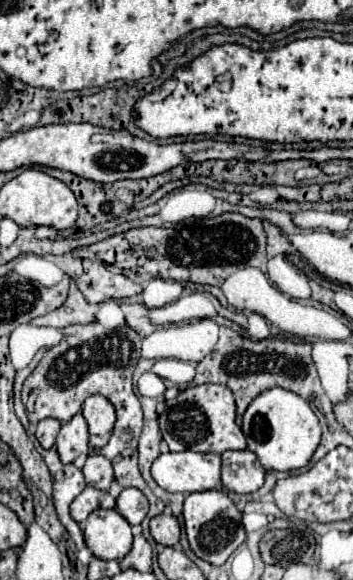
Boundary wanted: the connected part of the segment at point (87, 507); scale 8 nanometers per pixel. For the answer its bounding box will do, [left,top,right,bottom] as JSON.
[70,489,116,523]

